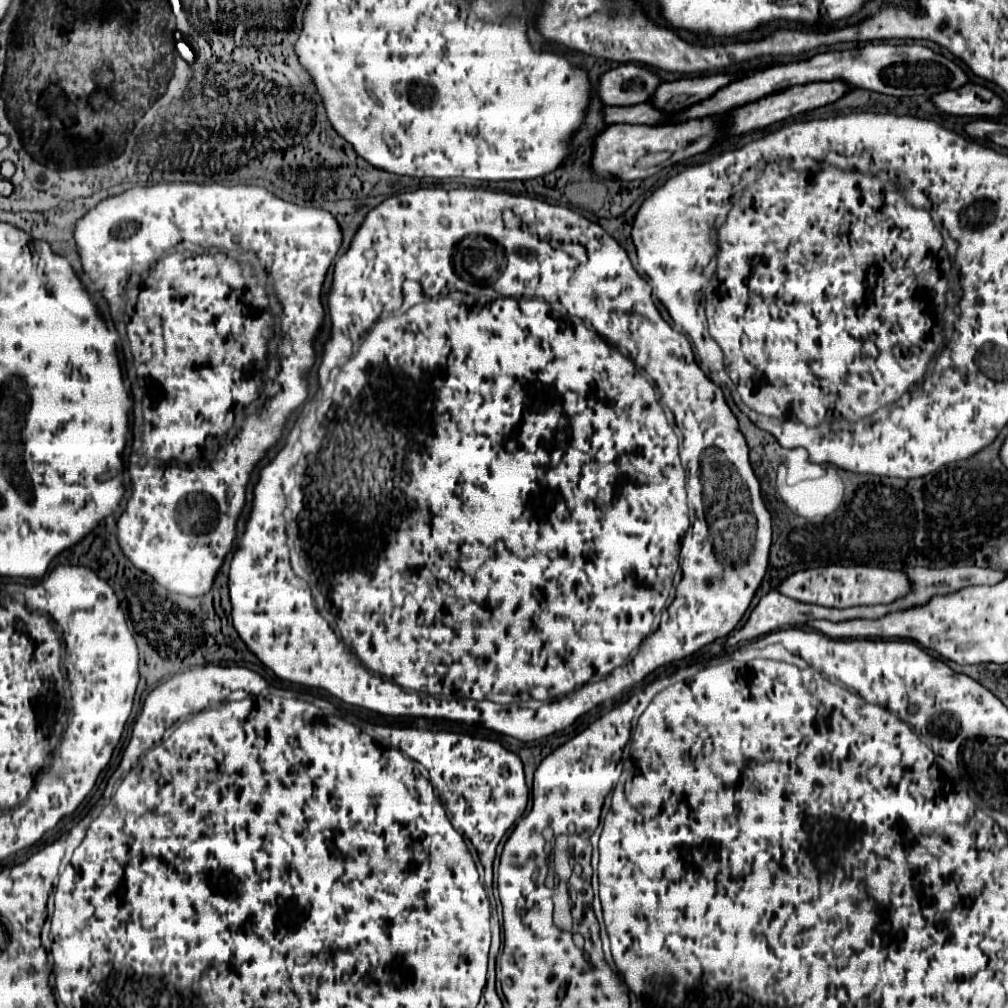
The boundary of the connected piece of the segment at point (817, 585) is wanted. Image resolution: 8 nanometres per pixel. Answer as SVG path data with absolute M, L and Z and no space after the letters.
M822 566L790 574L776 586L776 590L784 596L792 596L798 602L810 602L830 608L848 608L860 604L890 604L892 600L904 596L910 590L910 582L900 570L872 566Z

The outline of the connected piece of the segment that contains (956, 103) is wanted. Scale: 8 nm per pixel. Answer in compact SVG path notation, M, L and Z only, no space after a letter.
M964 84L964 88L934 94L930 102L952 116L998 116L1004 112L1002 100L976 84Z

